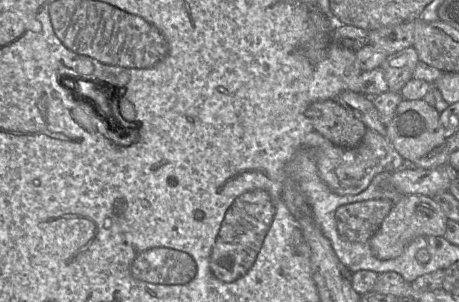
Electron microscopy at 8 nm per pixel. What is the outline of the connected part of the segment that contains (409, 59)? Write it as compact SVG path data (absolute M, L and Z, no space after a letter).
M413 46L388 55L380 65L388 84L388 91L400 92L403 86L412 79L419 61Z

